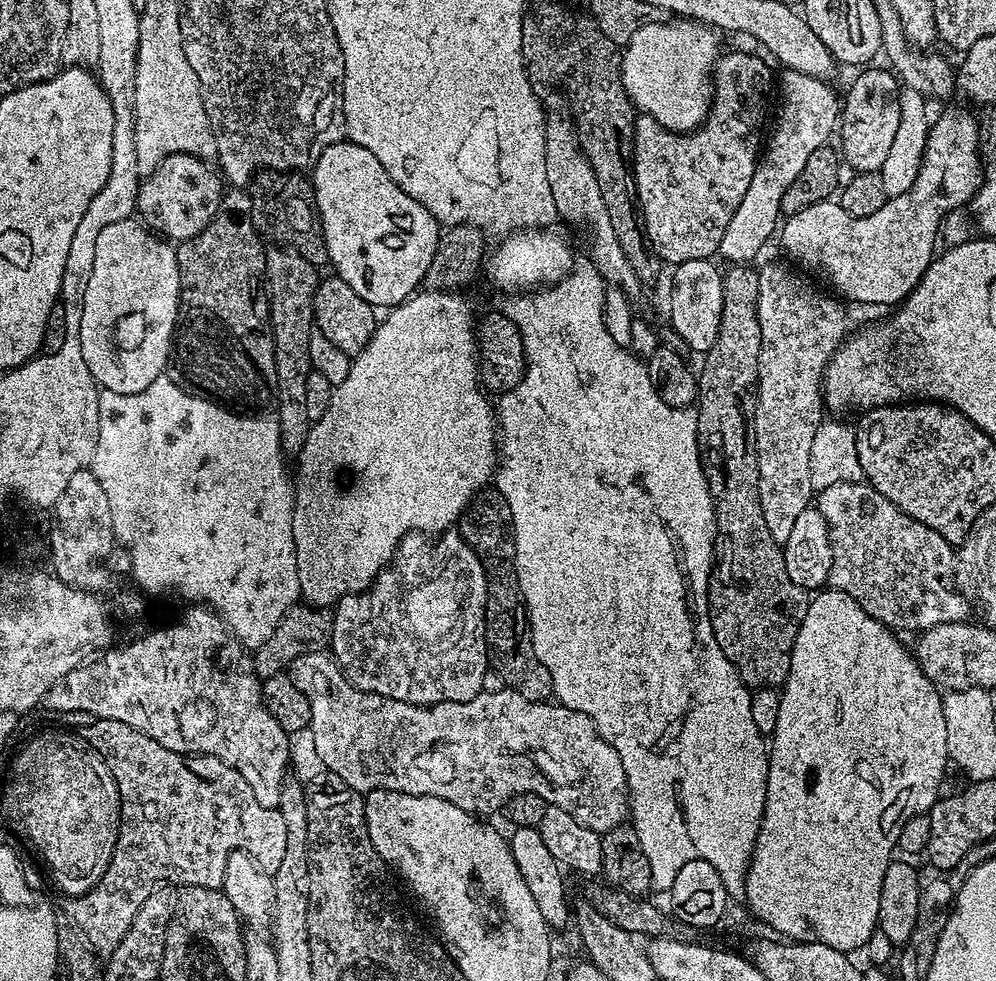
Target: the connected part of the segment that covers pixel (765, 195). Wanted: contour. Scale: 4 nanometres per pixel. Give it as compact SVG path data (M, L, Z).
M791 70L783 74L785 76L778 80L778 92L780 88L784 95L780 121L772 132L772 141L769 144L767 141L759 157L754 178L750 178L750 187L746 189L738 210L734 210L734 218L730 218L730 226L726 226L726 234L720 243L719 255L725 256L732 266L752 262L748 260L754 259L763 250L764 243L777 235L782 220L782 194L786 194L786 190L790 190L790 182L802 174L802 166L806 166L810 154L825 147L838 128L842 100L838 92L836 96L835 90L828 85L827 79Z

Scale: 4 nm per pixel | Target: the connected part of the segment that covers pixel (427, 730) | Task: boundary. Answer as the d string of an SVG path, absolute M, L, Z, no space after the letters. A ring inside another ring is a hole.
M324 650L304 652L290 665L290 675L293 682L298 686L298 690L302 690L302 694L306 694L306 698L310 702L310 714L312 715L310 725L310 733L312 732L311 751L316 752L318 758L322 758L327 771L338 774L338 778L342 778L342 782L346 782L346 786L350 786L356 792L367 794L381 788L382 790L401 792L402 794L433 796L434 798L442 798L446 802L472 813L477 818L488 818L491 812L496 812L499 808L501 811L513 797L524 793L532 793L540 795L549 806L566 810L566 814L570 814L575 820L582 822L582 826L601 834L620 826L629 819L628 779L626 778L626 770L622 770L622 758L618 758L618 750L614 750L614 746L610 742L606 742L606 738L602 738L602 734L596 728L596 723L578 710L566 708L559 702L531 700L523 696L519 690L512 690L512 692L485 690L475 696L469 696L466 702L442 702L441 704L427 706L411 704L410 702L398 702L394 698L380 696L377 692L363 692L362 689L357 688L345 676L335 659Z

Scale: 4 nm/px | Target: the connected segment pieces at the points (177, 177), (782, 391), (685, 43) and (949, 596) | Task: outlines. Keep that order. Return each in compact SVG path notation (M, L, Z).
M167 156L153 171L143 177L136 212L151 231L172 242L194 238L221 211L222 176L207 160L198 156Z
M766 264L758 270L758 320L762 346L758 354L756 417L752 420L752 439L756 441L762 518L766 518L766 526L774 542L781 546L786 538L790 538L798 514L802 514L802 510L806 510L814 500L810 482L810 446L814 446L814 434L826 416L822 391L824 371L846 336L841 306L814 286L809 277L794 270L780 264Z
M660 22L642 24L634 32L628 44L623 45L620 73L628 97L641 113L654 117L663 128L687 134L701 127L708 114L712 94L712 73L718 59L715 36L717 33L711 27L699 22L672 23L676 24L660 24Z
M834 482L834 486L819 489L818 507L822 518L826 518L832 543L828 584L839 592L850 594L850 598L854 598L854 602L858 602L866 614L893 630L923 630L939 624L958 624L969 619L969 597L960 591L956 583L954 548L946 538L942 538L942 534L898 510L894 502L878 494L878 490L867 482Z

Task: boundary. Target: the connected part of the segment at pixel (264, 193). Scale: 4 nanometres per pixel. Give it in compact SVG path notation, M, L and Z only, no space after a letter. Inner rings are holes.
M291 171L290 182L285 186L263 186L255 181L252 190L252 212L250 219L265 241L276 246L293 248L306 262L317 266L329 263L328 251L324 245L324 232L320 228L320 217L316 211L316 195L312 181L299 171Z

